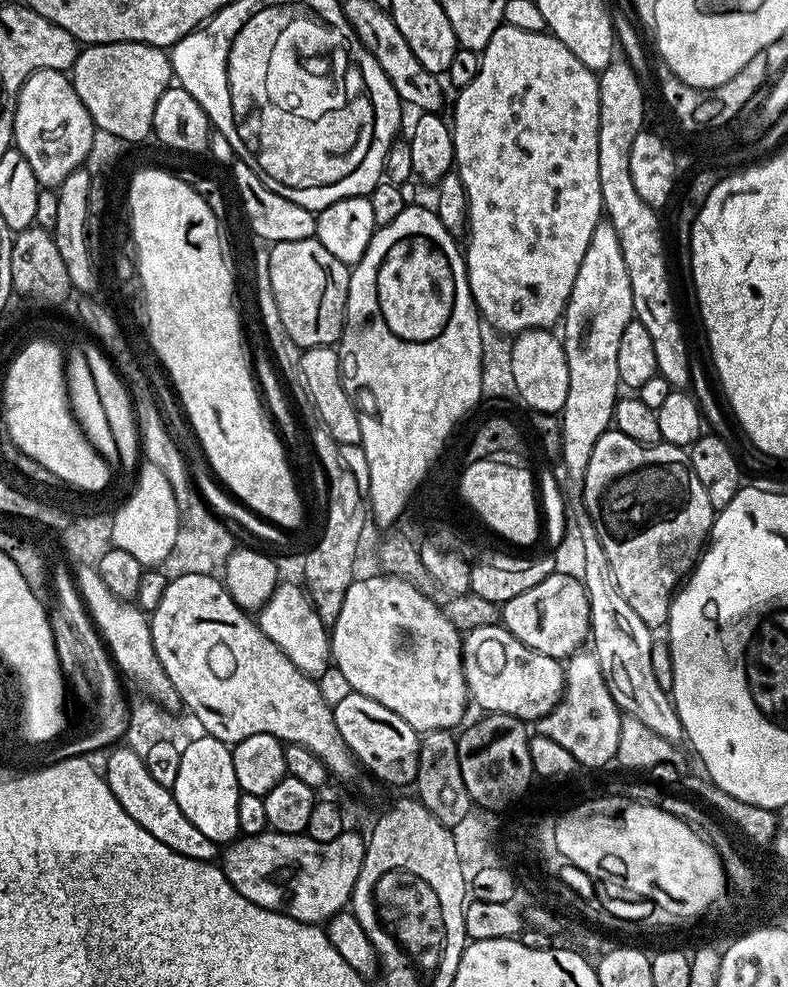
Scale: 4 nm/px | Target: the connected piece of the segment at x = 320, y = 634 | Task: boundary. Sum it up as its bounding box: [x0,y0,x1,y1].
[258,583,332,678]

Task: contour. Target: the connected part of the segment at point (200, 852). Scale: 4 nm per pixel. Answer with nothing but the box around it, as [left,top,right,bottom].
[106,746,218,861]

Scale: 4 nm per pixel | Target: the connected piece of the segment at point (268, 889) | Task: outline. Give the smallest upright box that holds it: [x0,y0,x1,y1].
[222,830,364,925]

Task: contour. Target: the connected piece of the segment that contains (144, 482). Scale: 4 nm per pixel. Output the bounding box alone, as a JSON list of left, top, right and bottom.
[111,463,178,566]

